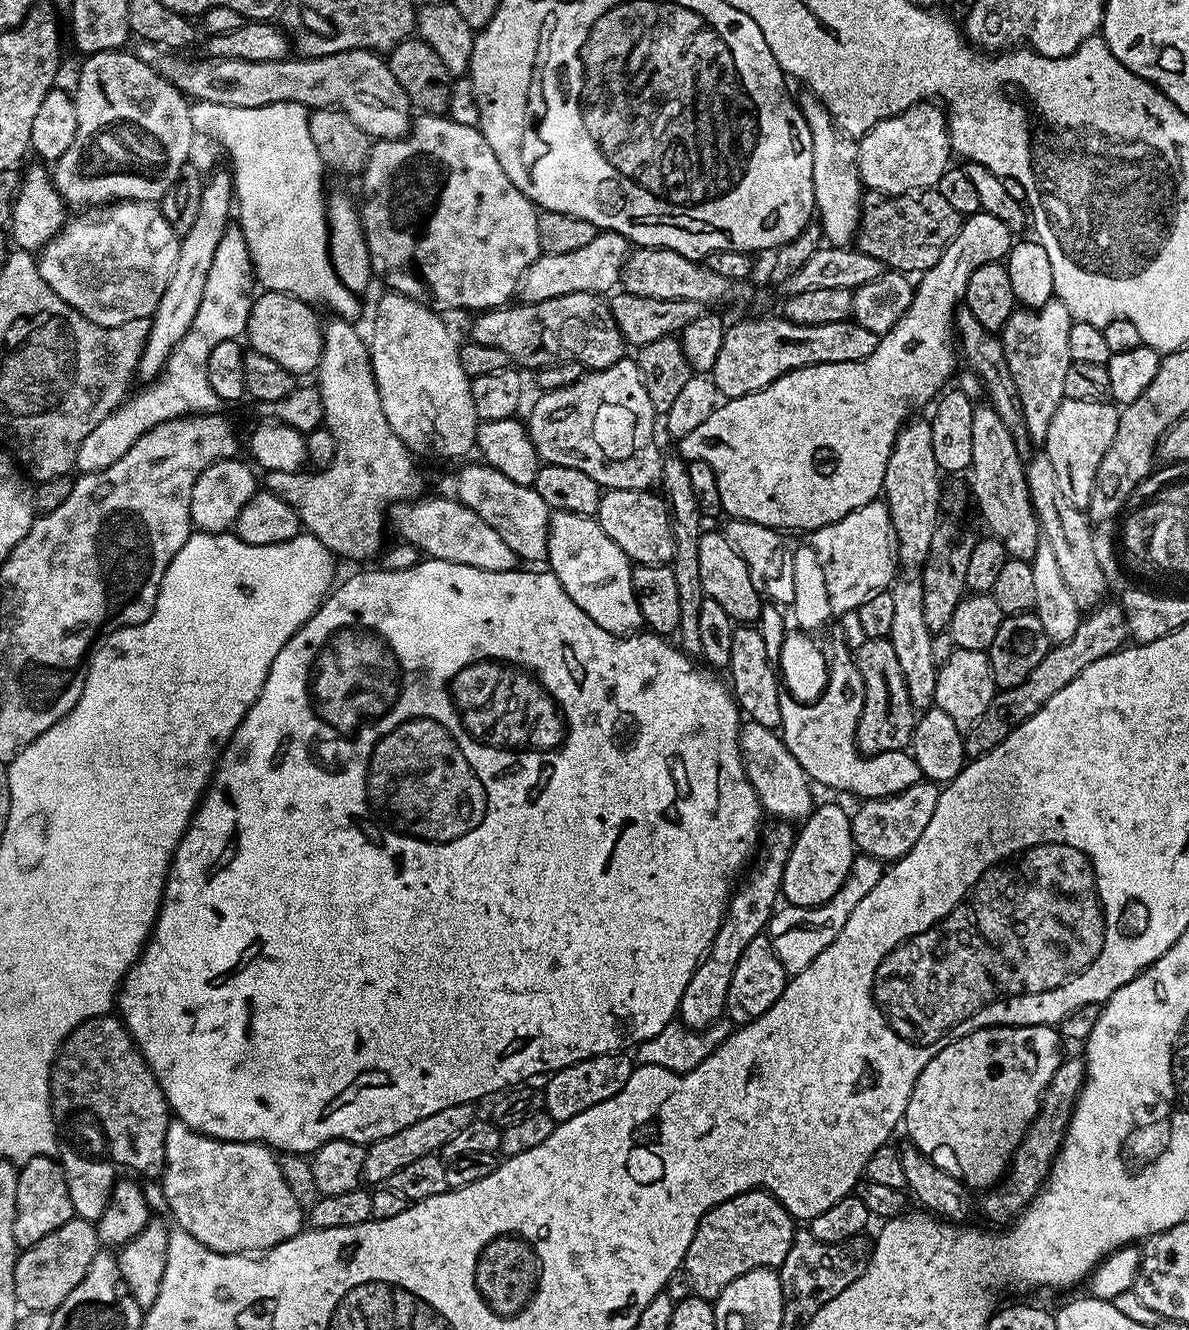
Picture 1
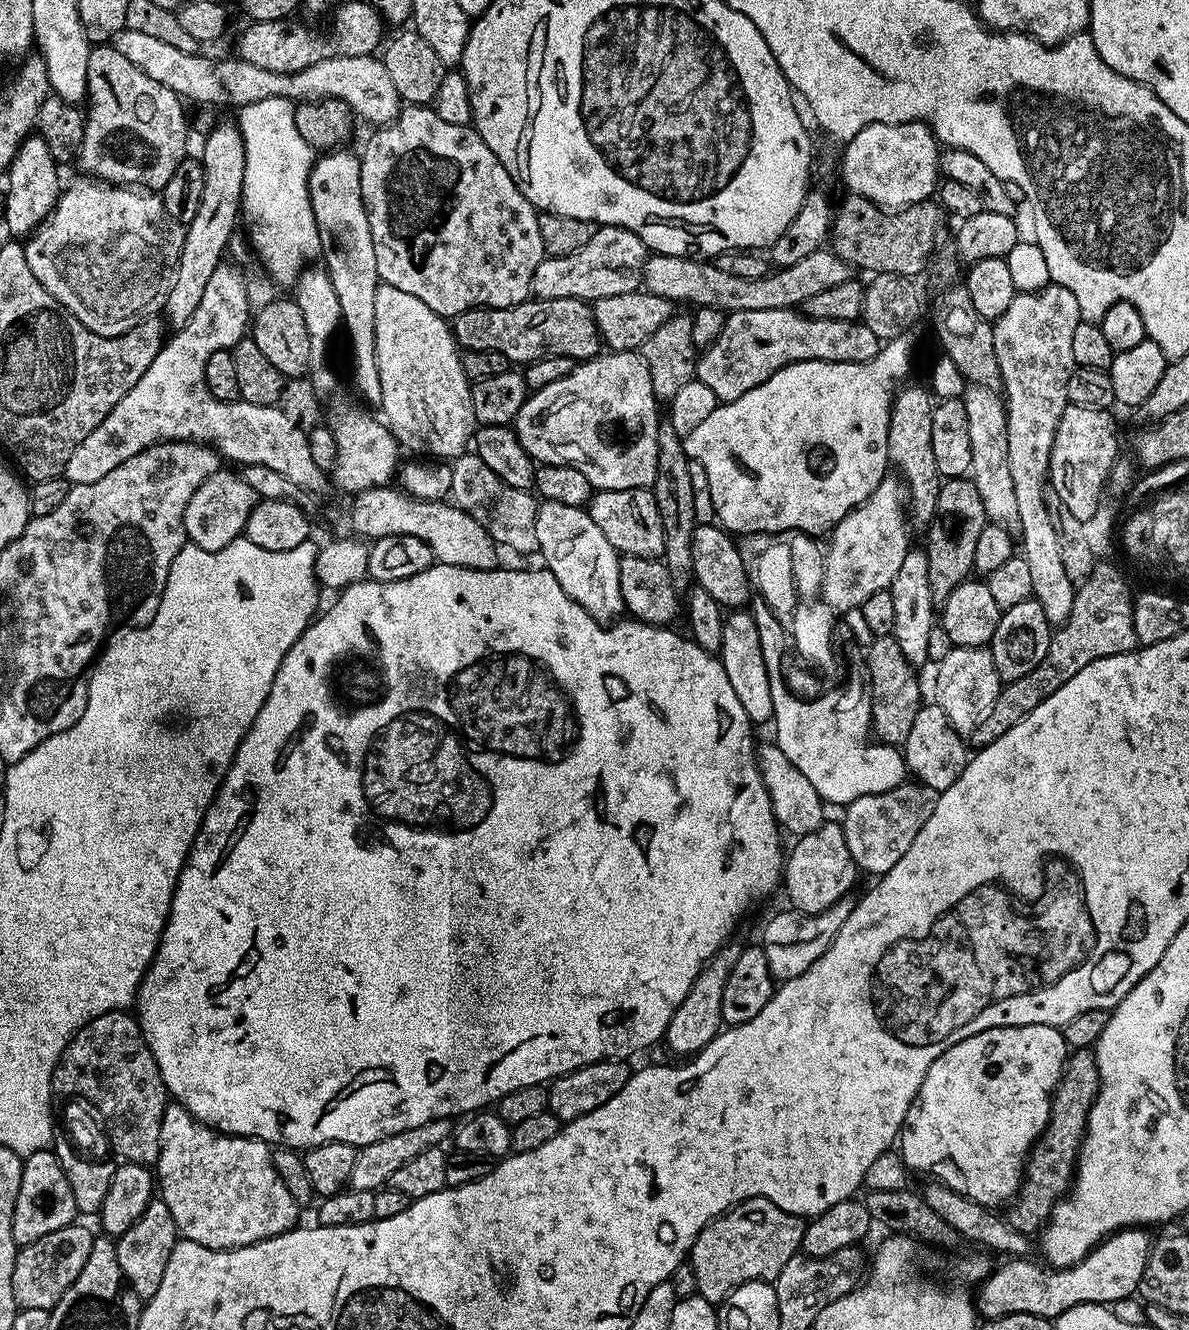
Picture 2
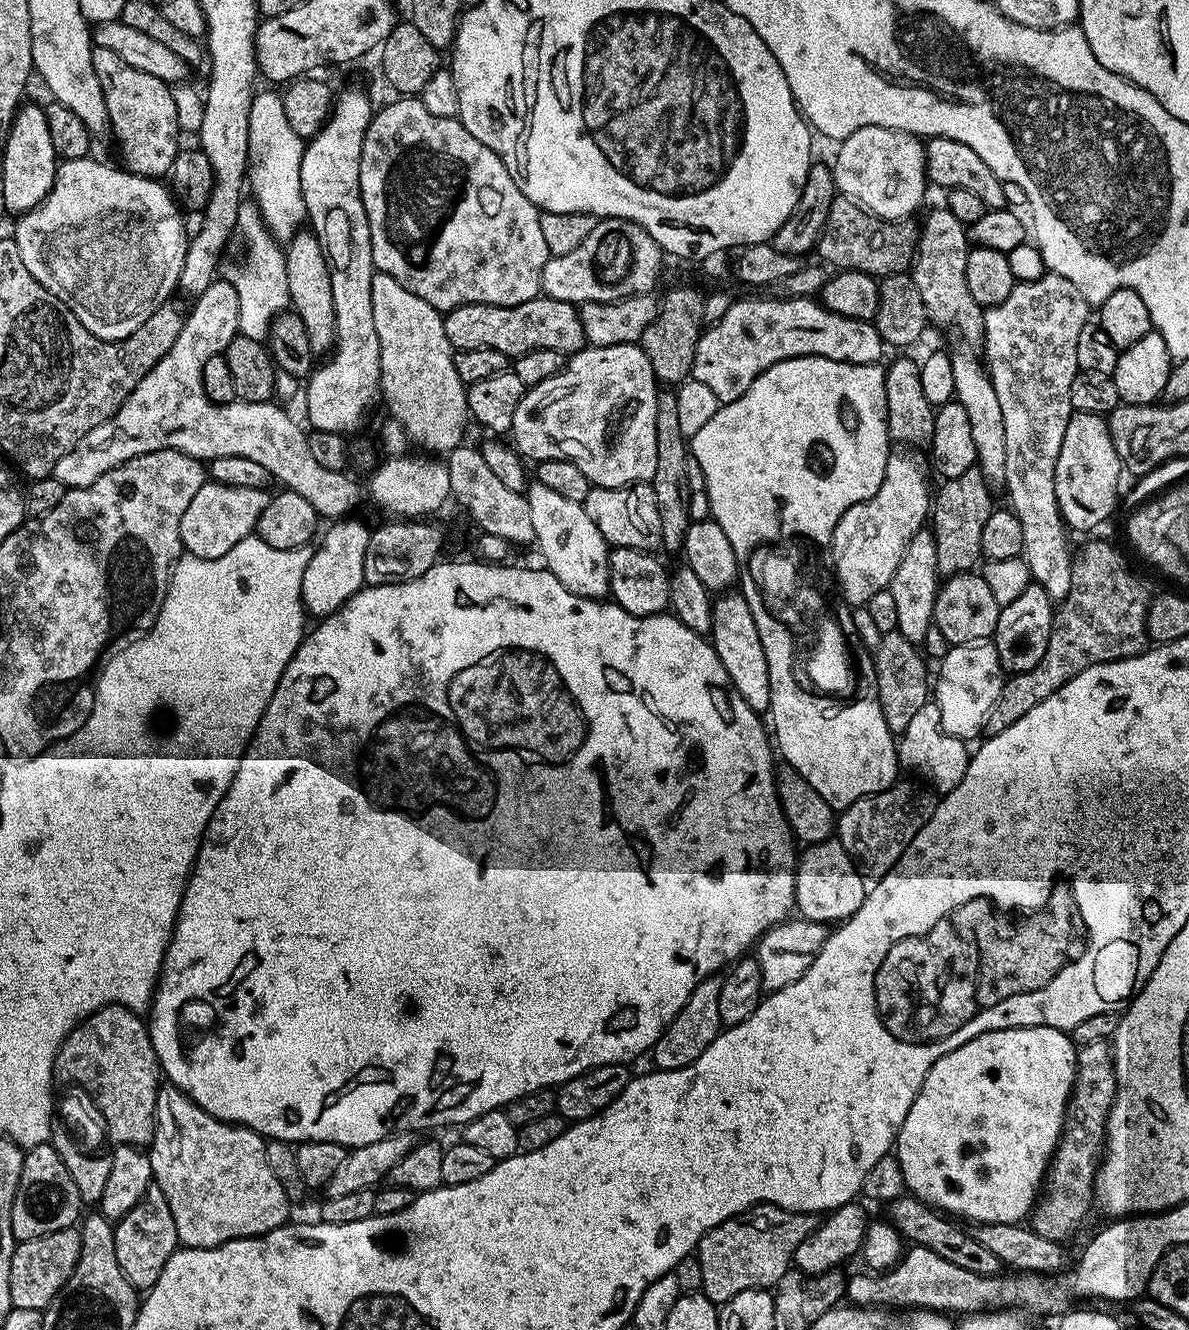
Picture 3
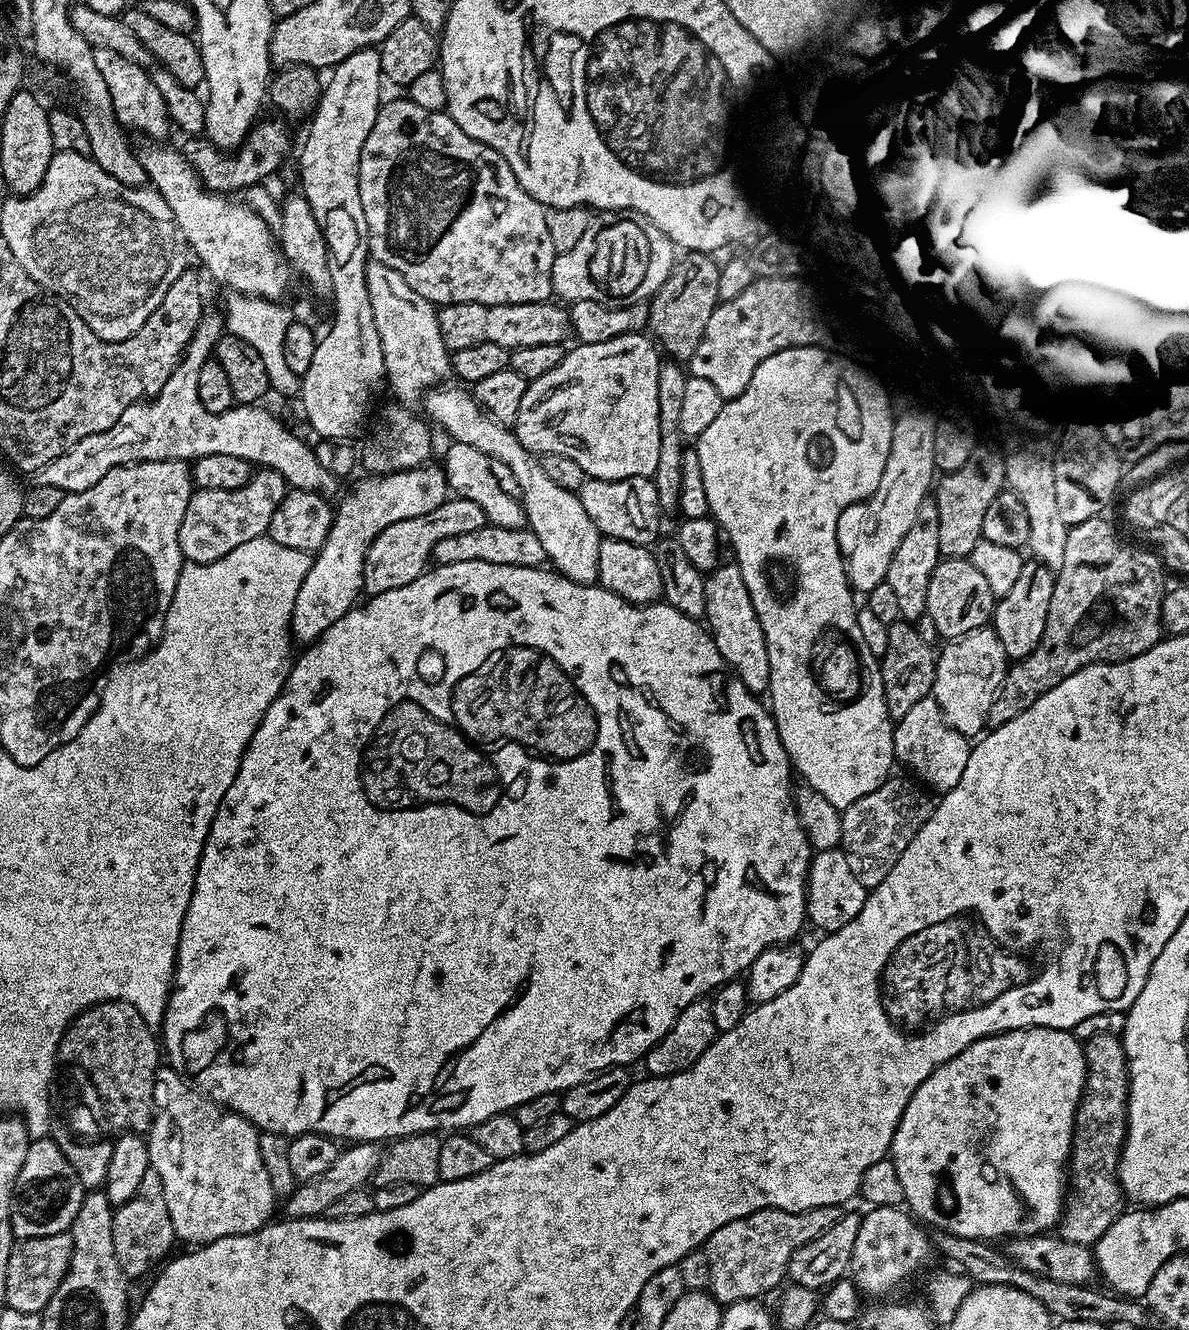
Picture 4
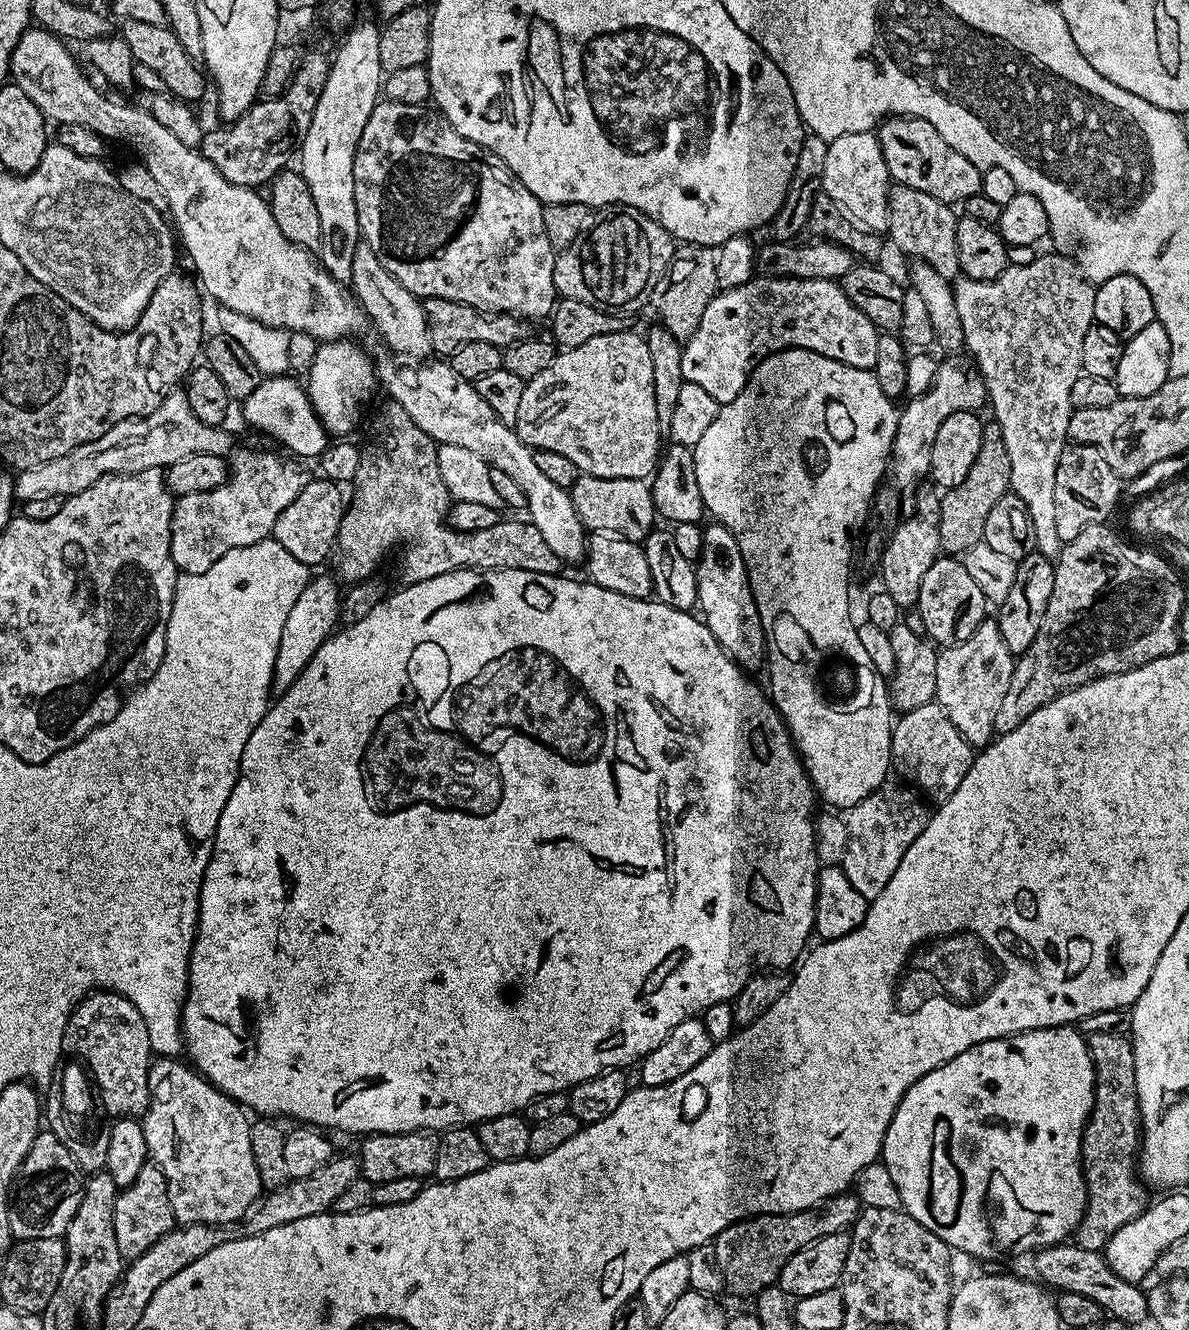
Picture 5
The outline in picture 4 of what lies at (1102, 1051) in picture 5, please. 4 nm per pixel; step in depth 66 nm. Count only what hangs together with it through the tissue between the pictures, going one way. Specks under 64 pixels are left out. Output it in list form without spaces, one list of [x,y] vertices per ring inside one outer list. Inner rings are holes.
[[[1094,1034],[1094,1038],[1083,1041],[1082,1047],[1084,1050],[1086,1078],[1084,1079],[1084,1092],[1080,1095],[1080,1101],[1076,1107],[1076,1126],[1072,1129],[1072,1154],[1069,1156],[1066,1165],[1067,1171],[1070,1173],[1070,1187],[1066,1192],[1064,1210],[1060,1214],[1058,1234],[1062,1238],[1066,1238],[1066,1242],[1078,1242],[1079,1244],[1095,1246],[1098,1238],[1102,1238],[1102,1234],[1106,1234],[1106,1230],[1110,1230],[1112,1223],[1126,1210],[1126,1197],[1124,1189],[1120,1187],[1118,1173],[1120,1170],[1120,1152],[1124,1148],[1124,1135],[1128,1129],[1128,1059],[1126,1058],[1123,1039],[1114,1034]]]

